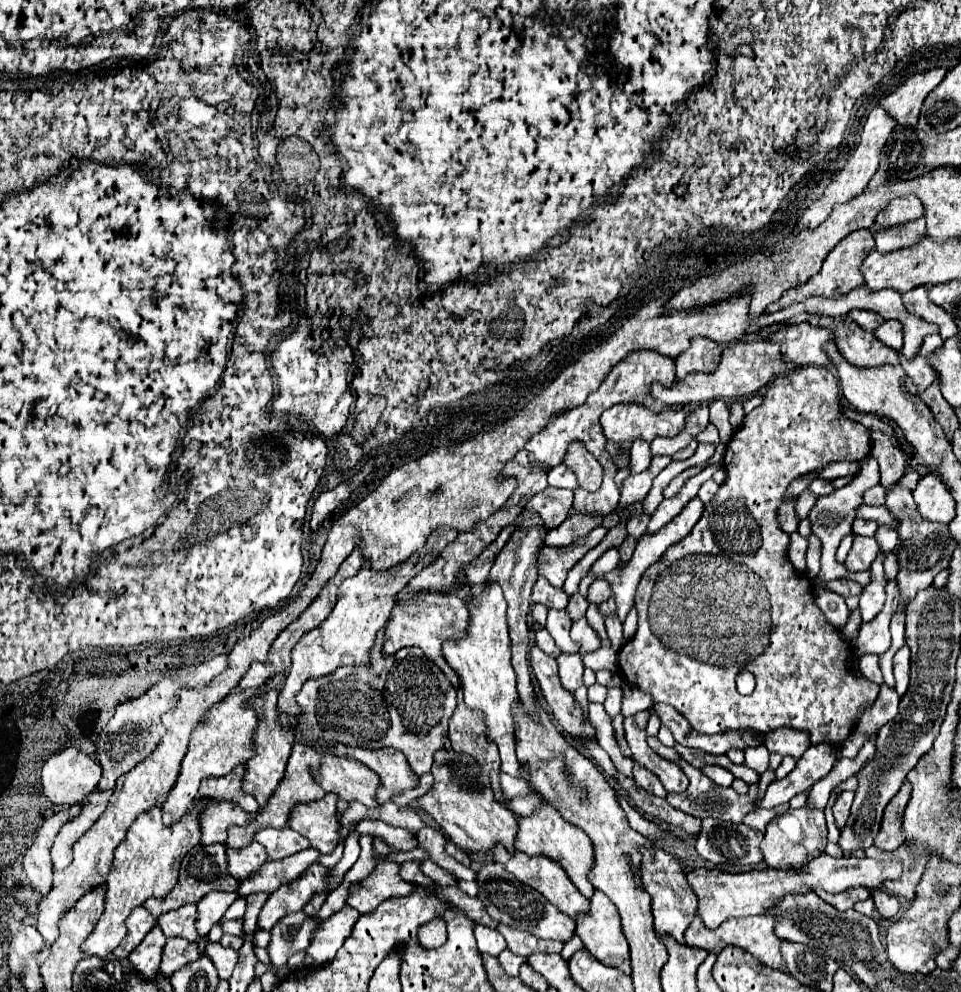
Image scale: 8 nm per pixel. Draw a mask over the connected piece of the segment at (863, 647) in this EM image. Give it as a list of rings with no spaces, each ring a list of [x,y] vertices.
[[[887,583],[887,601],[883,611],[869,623],[863,623],[855,651],[862,654],[883,654],[891,647],[890,621],[893,613],[897,611],[897,583]]]

